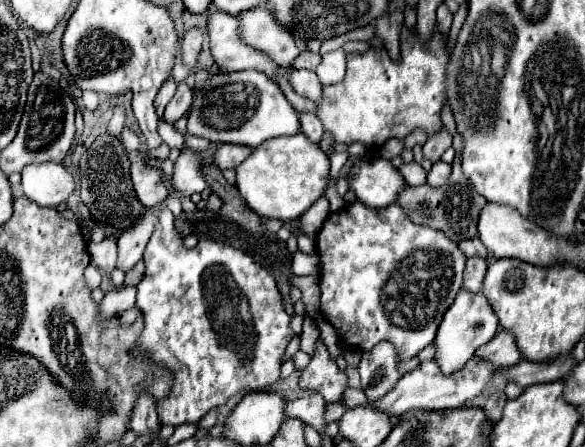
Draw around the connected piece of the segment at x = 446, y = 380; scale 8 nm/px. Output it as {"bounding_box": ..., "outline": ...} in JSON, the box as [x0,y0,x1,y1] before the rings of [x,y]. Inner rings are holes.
{"bounding_box":[340,357,494,415],"outline":[[[472,357],[466,367],[462,371],[456,371],[452,375],[444,375],[440,369],[438,369],[438,363],[432,359],[432,361],[426,361],[426,363],[420,363],[414,371],[406,373],[390,393],[386,393],[384,397],[380,399],[374,399],[370,401],[364,393],[362,387],[346,387],[344,393],[342,393],[342,399],[340,403],[348,409],[356,409],[356,407],[374,407],[376,411],[382,411],[386,415],[402,415],[402,413],[408,413],[408,411],[444,411],[444,409],[456,409],[456,407],[462,407],[464,401],[468,399],[474,399],[476,395],[484,393],[486,391],[486,385],[490,383],[494,375],[494,367],[490,367],[490,363],[482,363],[482,359],[476,359]]]}

